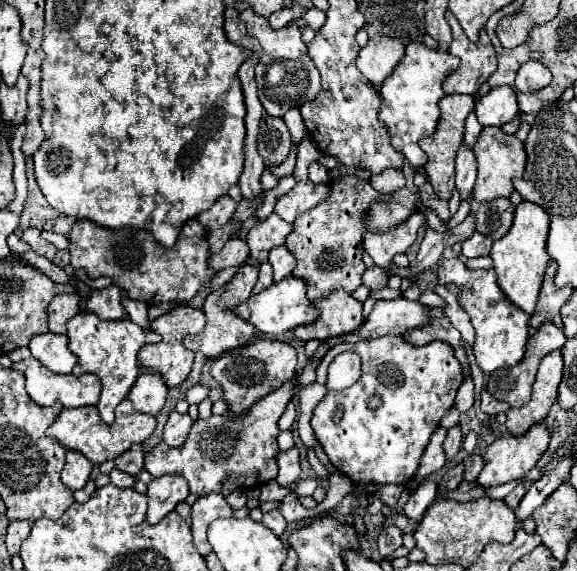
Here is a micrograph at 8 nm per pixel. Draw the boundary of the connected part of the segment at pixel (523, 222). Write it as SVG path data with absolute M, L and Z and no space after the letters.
M522 202L520 206L516 206L514 224L512 224L510 232L506 236L502 236L500 240L496 240L490 250L490 258L494 262L492 268L496 272L502 294L514 306L518 306L520 310L524 310L530 316L534 314L538 292L540 292L542 278L544 278L544 270L546 270L546 264L550 262L550 256L546 252L548 228L550 228L548 214L540 206L532 204L532 202Z

